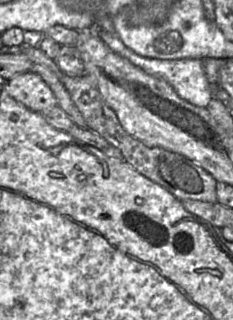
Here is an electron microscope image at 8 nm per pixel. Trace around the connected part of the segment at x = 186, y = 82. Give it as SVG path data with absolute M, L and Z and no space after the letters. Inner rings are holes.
M100 29L93 30L98 33L100 38L112 51L128 59L131 63L144 70L146 73L166 80L182 99L188 101L192 105L203 108L205 108L210 102L212 95L210 91L210 84L208 83L203 70L203 59L160 60L142 57L128 48L115 32Z

